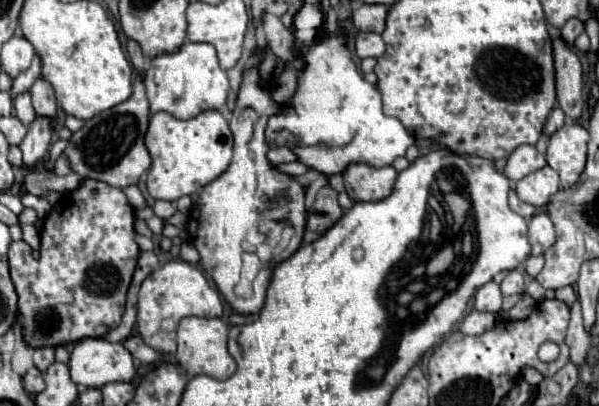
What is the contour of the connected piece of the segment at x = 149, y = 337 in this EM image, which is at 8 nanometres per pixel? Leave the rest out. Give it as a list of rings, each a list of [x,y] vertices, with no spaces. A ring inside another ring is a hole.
[[[175,258],[150,273],[138,295],[138,333],[146,345],[160,353],[176,353],[176,327],[182,317],[222,317],[222,301],[218,289],[196,265]]]

